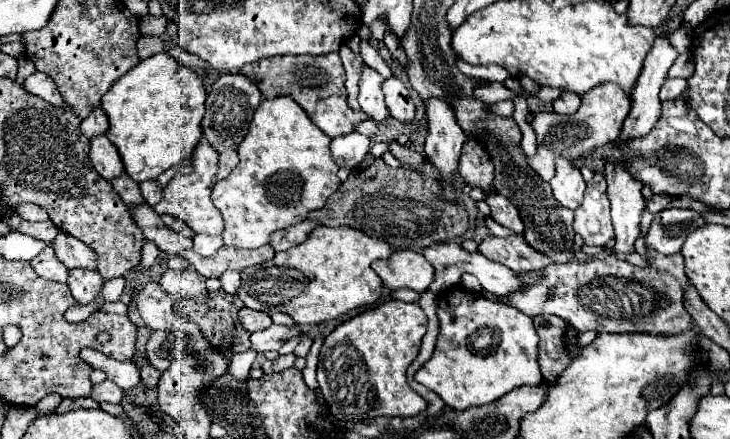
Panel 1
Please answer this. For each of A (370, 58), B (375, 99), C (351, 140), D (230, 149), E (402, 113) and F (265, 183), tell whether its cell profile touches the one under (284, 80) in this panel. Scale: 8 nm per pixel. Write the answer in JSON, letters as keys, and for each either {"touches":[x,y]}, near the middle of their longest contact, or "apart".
{"A":"apart","B":{"touches":[363,114]},"C":{"touches":[342,134]},"D":{"touches":[254,82]},"E":"apart","F":{"touches":[304,112]}}

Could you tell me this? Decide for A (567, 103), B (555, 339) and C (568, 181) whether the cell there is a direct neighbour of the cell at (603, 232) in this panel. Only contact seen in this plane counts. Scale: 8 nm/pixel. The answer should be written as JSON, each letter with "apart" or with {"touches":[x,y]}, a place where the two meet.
{"A":"apart","B":"apart","C":{"touches":[583,197]}}

